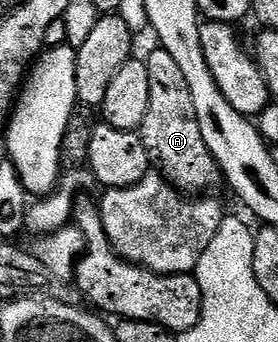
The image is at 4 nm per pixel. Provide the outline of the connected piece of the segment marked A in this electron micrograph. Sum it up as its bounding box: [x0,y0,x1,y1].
[140,46,223,194]

